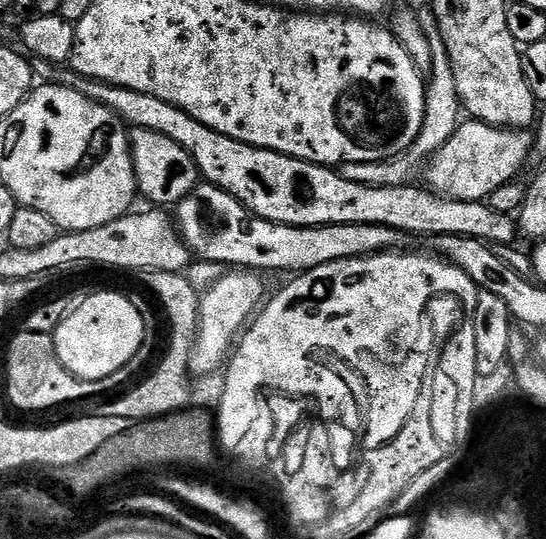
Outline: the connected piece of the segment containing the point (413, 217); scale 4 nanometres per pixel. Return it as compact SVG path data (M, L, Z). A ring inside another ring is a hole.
M73 71L67 73L67 77L64 77L65 84L71 89L78 89L88 99L111 109L123 125L130 129L156 131L156 135L168 135L172 143L180 143L180 147L184 147L184 151L192 155L203 182L223 189L228 195L235 197L248 212L255 213L265 221L281 225L299 225L301 229L317 225L383 225L398 229L407 235L415 233L418 237L426 236L427 239L440 235L471 237L477 241L484 241L491 247L510 245L514 240L519 240L520 229L515 218L508 213L492 211L492 207L486 201L457 201L451 197L441 196L426 187L417 189L414 183L404 185L356 183L345 177L337 168L313 165L271 149L240 143L228 135L220 135L220 131L212 131L212 127L204 127L204 123L200 123L200 119L192 119L188 111L180 111L180 107L172 103L164 103L164 99L156 99L156 95L144 95L144 91L132 91L119 85L109 85L107 81L89 81L88 78L80 77Z

